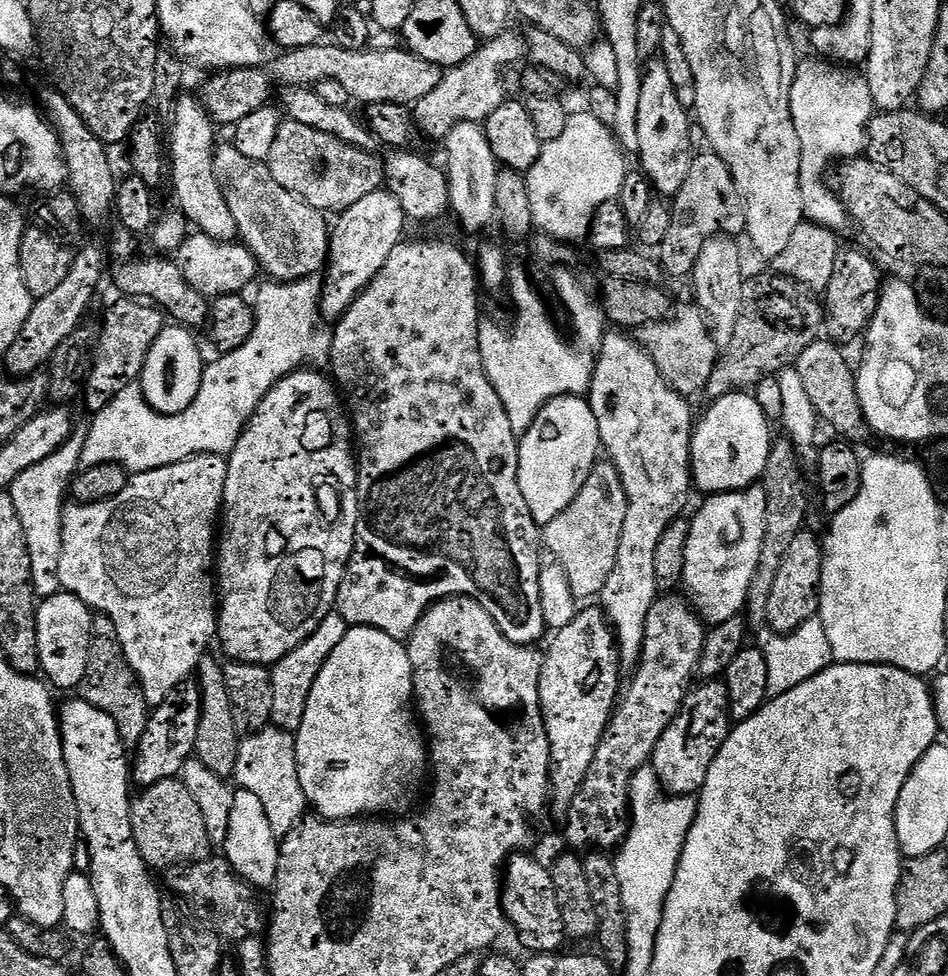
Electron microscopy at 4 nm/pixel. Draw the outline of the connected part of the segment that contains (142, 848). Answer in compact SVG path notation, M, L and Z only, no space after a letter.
M183 779L163 780L139 794L140 797L132 800L132 829L140 856L149 869L177 868L180 864L202 862L213 855L214 845L202 810L198 810L198 802L194 802L194 794L186 790Z

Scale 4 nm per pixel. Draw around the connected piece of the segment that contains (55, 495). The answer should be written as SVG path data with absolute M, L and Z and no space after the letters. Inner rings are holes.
M79 439L68 440L57 452L50 454L46 462L30 466L30 470L19 476L10 489L14 498L14 510L18 510L18 518L26 534L32 563L32 584L36 588L37 597L40 598L61 591L58 564L62 554L62 518L66 507L64 495L69 495L70 485L77 475L81 447Z

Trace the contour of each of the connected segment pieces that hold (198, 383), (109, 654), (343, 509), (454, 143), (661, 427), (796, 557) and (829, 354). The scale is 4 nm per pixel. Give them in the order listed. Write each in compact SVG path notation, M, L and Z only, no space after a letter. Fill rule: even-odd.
M165 326L162 334L150 346L150 354L144 363L144 372L139 383L150 407L162 416L176 416L186 411L194 401L200 399L200 387L204 385L206 359L200 353L192 333L184 326Z
M100 618L94 624L95 639L92 641L92 653L86 666L86 674L82 685L83 699L89 700L94 706L110 718L120 731L125 745L134 746L146 734L150 705L144 697L144 691L140 688L140 681L136 678L136 672L130 666L130 662L124 653L124 647L116 639L112 631L112 623L107 618Z
M297 370L283 376L271 390L264 395L258 410L248 419L248 425L238 438L234 450L227 457L228 477L224 491L222 512L222 535L218 540L218 588L222 599L218 604L218 644L224 647L227 659L242 664L276 664L290 650L302 646L318 626L335 609L340 587L345 582L348 563L352 561L352 551L356 545L356 523L360 517L360 499L356 493L358 475L358 456L354 451L354 429L346 411L345 401L337 385L320 370Z
M462 122L450 130L450 134L442 142L442 148L448 151L448 184L452 198L451 211L460 215L464 228L468 232L480 232L493 219L497 219L495 199L497 197L498 176L501 165L496 163L494 150L490 150L490 142L484 133L484 124Z
M612 330L600 341L596 368L592 372L592 387L586 393L588 405L598 418L598 430L603 451L607 459L616 465L626 490L626 522L622 526L622 538L618 542L618 558L606 586L600 591L599 603L604 609L609 625L616 633L616 646L620 649L620 663L635 666L640 662L642 646L646 638L646 618L661 591L654 572L658 555L658 544L662 536L676 520L685 515L688 495L694 492L692 482L692 433L694 418L687 399L669 386L656 365L656 359L631 335Z
M805 530L794 538L790 550L786 550L786 558L782 558L782 566L778 566L778 578L774 578L774 586L770 586L770 599L766 605L766 624L771 631L785 636L802 622L817 619L820 610L820 583L822 582L822 566L824 565L824 545L811 530Z
M825 338L816 339L815 342L803 350L796 359L795 368L798 374L802 374L802 383L810 394L810 402L814 402L816 415L825 425L829 424L837 437L848 442L864 440L870 436L868 419L864 417L864 411L858 398L856 389L856 372L848 365L844 352L836 344L831 344Z

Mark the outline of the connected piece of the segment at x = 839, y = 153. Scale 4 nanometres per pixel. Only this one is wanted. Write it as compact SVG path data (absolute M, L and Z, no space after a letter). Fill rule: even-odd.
M823 58L801 59L796 66L794 86L790 90L790 114L794 118L794 130L798 130L800 143L800 185L802 186L802 206L804 215L811 223L818 224L830 231L843 234L850 226L848 209L840 201L835 191L828 189L824 179L828 176L828 167L832 163L859 157L868 146L868 123L874 115L874 105L867 75L858 73L848 66L841 66Z

